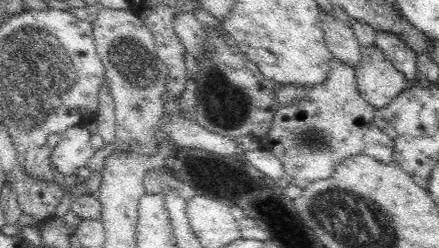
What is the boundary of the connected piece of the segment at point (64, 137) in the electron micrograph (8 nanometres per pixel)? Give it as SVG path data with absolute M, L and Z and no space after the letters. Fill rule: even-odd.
M76 124L64 130L59 135L59 142L50 156L51 163L64 174L70 176L77 172L78 168L86 166L86 162L94 156L96 149L90 142L91 132L86 124Z

